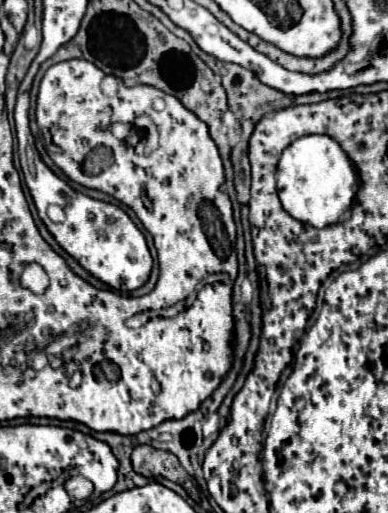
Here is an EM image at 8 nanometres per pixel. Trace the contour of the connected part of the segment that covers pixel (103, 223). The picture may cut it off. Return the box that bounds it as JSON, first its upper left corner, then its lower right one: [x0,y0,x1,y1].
[25,159,153,292]

